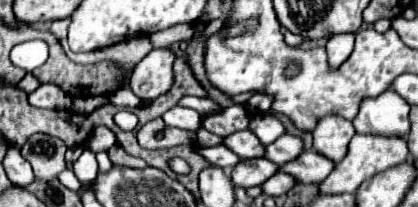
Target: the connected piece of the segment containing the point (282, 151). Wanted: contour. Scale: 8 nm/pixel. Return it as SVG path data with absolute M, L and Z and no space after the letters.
M281 136L271 146L267 146L269 160L275 160L277 164L287 164L303 154L303 140L299 136Z

